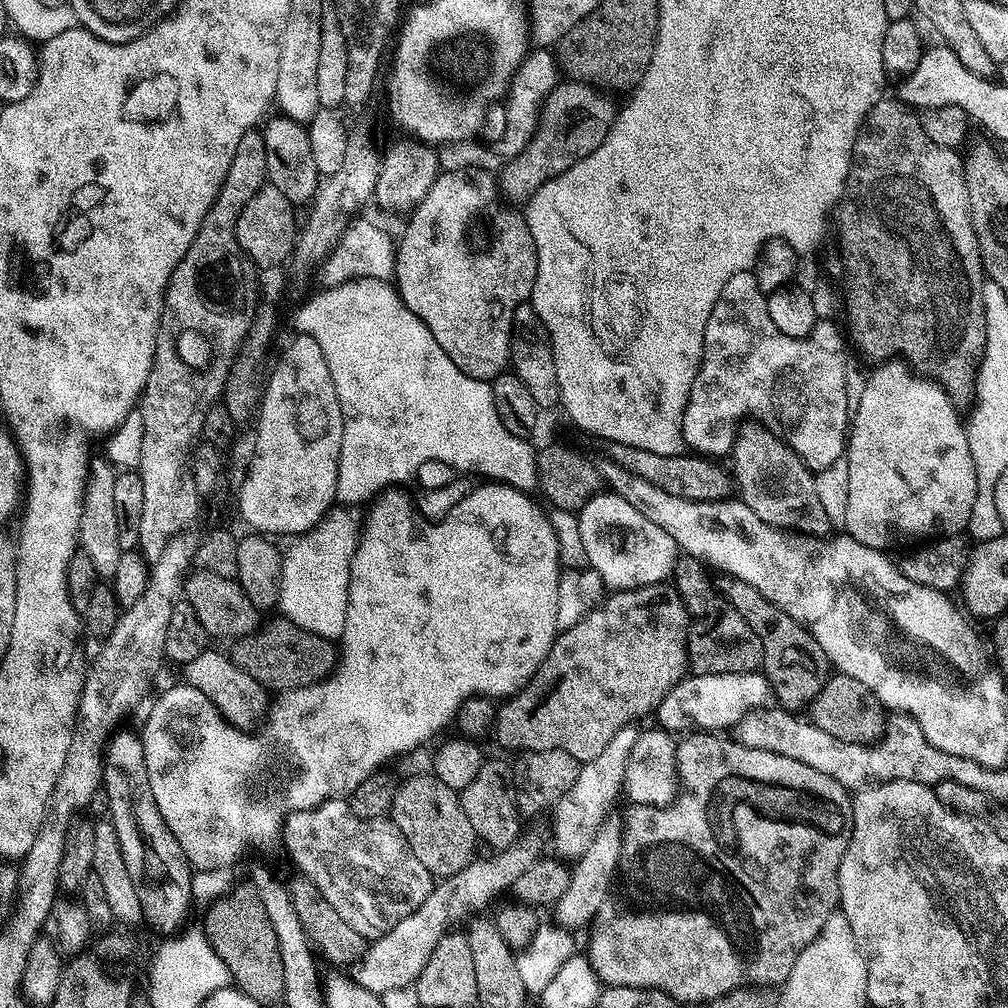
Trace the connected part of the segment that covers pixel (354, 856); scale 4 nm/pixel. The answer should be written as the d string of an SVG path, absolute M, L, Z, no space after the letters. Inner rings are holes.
M347 799L327 800L316 808L307 808L301 812L292 812L284 817L284 848L292 855L299 871L321 891L321 897L337 911L338 917L344 919L362 937L375 941L387 934L392 927L401 922L404 916L414 914L434 887L434 877L428 872L418 858L411 852L406 838L390 834L390 827L384 830L384 842L380 852L368 854L366 850L346 850L342 848L342 832L348 834L348 824L356 815L348 808Z

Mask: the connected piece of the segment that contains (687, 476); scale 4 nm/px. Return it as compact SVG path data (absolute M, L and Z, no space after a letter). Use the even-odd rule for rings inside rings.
M609 443L607 455L614 462L638 478L650 482L650 486L658 486L658 490L666 490L666 494L674 494L674 498L699 500L701 502L723 502L733 495L734 480L727 467L719 468L719 463L700 454L654 454L650 450L642 450L625 444Z

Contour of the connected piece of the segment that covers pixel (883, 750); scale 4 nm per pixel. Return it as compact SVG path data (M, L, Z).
M771 707L759 714L746 716L738 725L738 739L754 749L769 750L791 758L801 765L811 766L822 774L828 774L849 790L865 785L869 780L912 781L933 787L942 781L950 781L959 787L970 788L982 796L991 798L992 788L996 788L996 776L1004 776L1003 768L986 768L973 760L942 752L933 746L921 729L908 718L886 718L884 731L879 740L871 745L850 743L834 738L824 730L819 730L811 722L794 717L789 709Z

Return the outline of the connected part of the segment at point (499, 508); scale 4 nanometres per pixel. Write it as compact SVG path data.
M499 482L481 483L481 488L473 487L465 492L462 497L450 511L441 516L439 520L429 523L428 528L424 528L421 532L416 532L416 524L412 521L412 512L414 516L414 504L407 500L400 493L400 490L392 490L387 494L381 495L379 499L371 505L372 513L368 516L368 524L366 520L366 529L363 531L361 543L356 548L356 554L352 559L350 566L350 582L348 583L348 609L346 610L346 622L344 623L344 634L342 637L342 647L339 649L338 658L348 658L348 680L356 680L356 688L348 688L348 696L364 696L364 740L368 740L372 744L372 736L380 736L380 754L383 760L389 761L398 752L404 752L420 742L426 741L430 736L434 735L439 728L444 728L450 722L455 721L456 711L460 709L460 704L464 700L468 700L471 696L487 696L489 698L507 698L519 692L521 688L527 684L528 679L538 670L538 666L542 666L542 662L548 656L548 651L552 649L552 644L556 641L558 635L558 582L560 581L560 573L562 571L559 558L558 538L555 536L554 526L549 520L549 513L539 508L531 499L529 493L520 491L519 488L512 488L508 484Z

